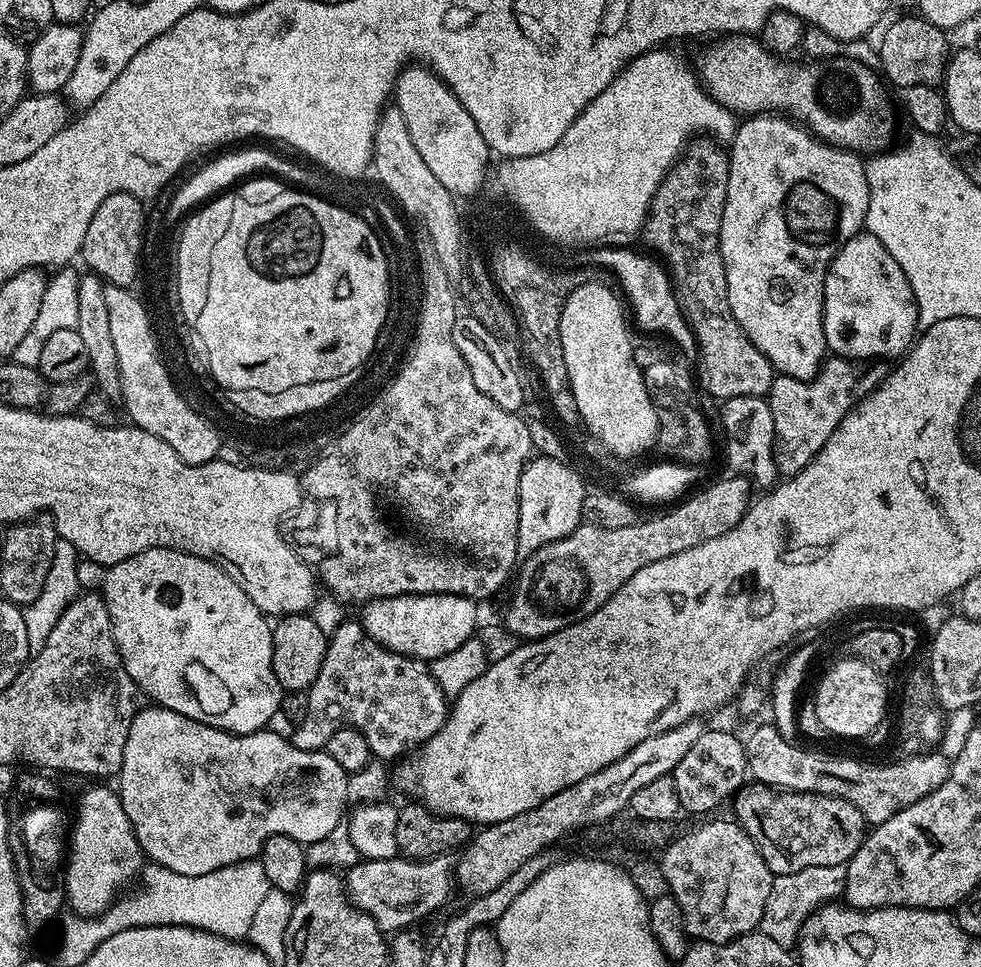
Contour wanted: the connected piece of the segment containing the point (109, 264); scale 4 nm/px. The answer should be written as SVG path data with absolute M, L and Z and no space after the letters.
M125 192L110 194L94 210L94 218L90 218L90 226L86 229L86 238L80 247L80 256L89 264L91 271L101 280L118 288L128 288L136 280L136 271L142 268L142 253L144 250L145 205L138 198Z

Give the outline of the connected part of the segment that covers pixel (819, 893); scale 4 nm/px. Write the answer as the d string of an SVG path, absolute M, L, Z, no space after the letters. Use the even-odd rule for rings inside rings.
M839 864L838 866L810 866L806 870L798 870L798 874L773 876L762 930L770 938L774 938L774 942L785 946L795 945L810 914L820 905L831 904L837 898L843 897L844 879L847 873L847 867Z

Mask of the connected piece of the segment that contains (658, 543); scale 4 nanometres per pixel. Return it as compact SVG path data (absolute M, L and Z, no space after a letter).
M728 474L725 480L714 481L697 496L689 495L685 504L677 503L673 512L664 512L653 520L641 519L634 526L617 528L599 528L584 522L559 538L541 543L537 552L530 553L525 560L523 557L515 573L512 597L504 612L505 626L527 642L541 640L594 614L642 566L662 562L670 554L682 554L682 550L702 546L702 542L734 530L753 503L752 492L753 485L747 478Z

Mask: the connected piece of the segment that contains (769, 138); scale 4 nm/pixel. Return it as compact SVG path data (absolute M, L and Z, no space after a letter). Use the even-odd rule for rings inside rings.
M752 114L739 121L735 136L730 141L732 152L728 158L728 185L726 186L726 206L722 210L722 226L720 227L720 253L726 270L726 286L728 287L728 305L746 338L766 354L766 358L777 373L799 380L812 380L820 374L820 366L826 359L828 343L824 333L824 279L833 258L850 242L850 238L859 236L864 228L864 219L868 209L868 183L866 182L865 161L857 153L846 148L838 148L834 144L816 139L807 128L796 123L784 114Z

